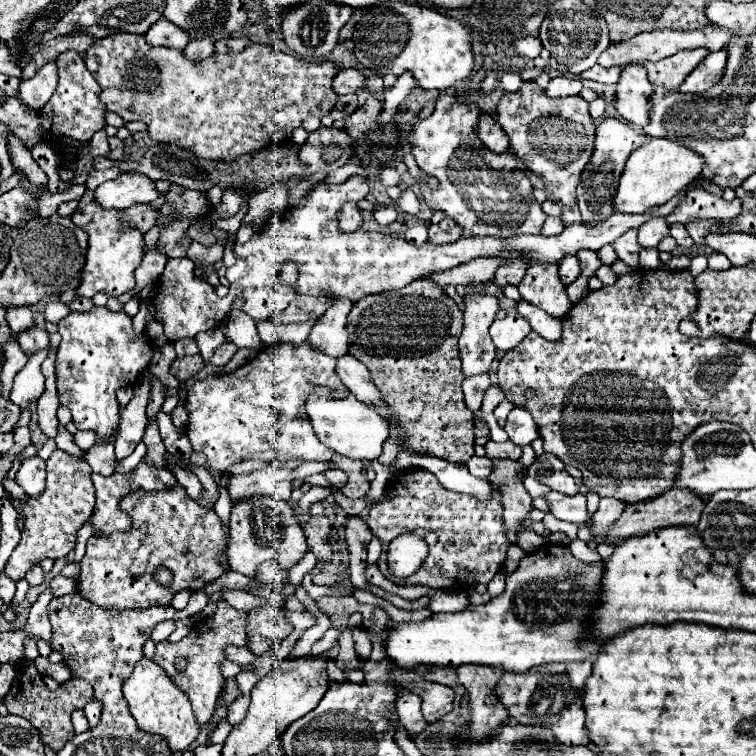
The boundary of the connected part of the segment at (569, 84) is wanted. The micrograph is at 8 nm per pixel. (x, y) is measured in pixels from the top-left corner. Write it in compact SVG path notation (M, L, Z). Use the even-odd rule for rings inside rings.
M558 76L552 78L550 84L546 86L546 94L552 98L564 98L564 96L576 96L582 90L582 82L578 78L566 78Z

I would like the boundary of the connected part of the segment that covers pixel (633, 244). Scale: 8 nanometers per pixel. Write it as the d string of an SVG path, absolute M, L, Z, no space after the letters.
M632 228L628 232L624 232L616 242L614 242L614 250L618 254L618 258L628 264L630 268L638 268L638 252L640 252L640 244L638 244L638 230Z

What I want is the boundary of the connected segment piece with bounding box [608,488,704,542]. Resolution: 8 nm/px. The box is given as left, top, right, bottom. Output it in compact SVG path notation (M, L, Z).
M672 488L656 498L650 498L650 500L644 500L644 502L636 502L636 504L628 504L624 508L624 514L622 518L614 524L612 532L608 532L610 540L612 542L620 542L628 536L634 536L634 534L646 534L646 532L652 532L656 528L664 528L664 526L678 526L678 524L686 524L686 526L696 526L698 520L700 520L700 514L704 510L704 500L698 498L696 494L692 492L684 492L680 488Z

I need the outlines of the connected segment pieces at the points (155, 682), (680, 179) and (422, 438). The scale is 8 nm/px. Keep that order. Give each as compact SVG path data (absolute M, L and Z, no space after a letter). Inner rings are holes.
M142 658L136 664L134 672L124 682L122 692L124 692L124 698L128 700L130 712L136 718L138 726L144 732L152 732L152 734L164 736L168 740L172 752L186 750L198 738L202 726L198 724L198 720L194 716L192 702L190 702L188 694L184 690L180 690L180 686L152 658Z
M652 138L650 142L642 144L630 154L626 168L622 172L620 184L618 184L616 210L638 214L638 212L648 210L650 206L664 204L672 196L676 196L676 192L690 186L700 176L702 168L704 168L704 156L698 156L696 152L688 150L686 146L674 140Z
M416 280L408 286L404 286L402 290L392 290L392 292L382 292L382 294L370 294L370 296L364 296L362 300L358 300L350 314L348 314L348 322L346 322L346 328L348 328L348 334L350 334L350 354L356 356L360 362L366 364L366 368L370 370L372 374L372 380L374 380L374 386L378 388L380 396L382 396L382 402L386 404L386 408L396 416L396 422L390 424L390 438L384 442L382 446L382 454L378 458L378 462L382 466L392 466L398 452L400 450L410 450L412 454L426 454L426 456L436 456L436 458L446 458L446 460L452 460L452 462L468 462L470 456L474 454L474 414L468 410L468 406L464 404L464 396L462 396L462 382L464 382L464 376L462 376L462 370L460 370L460 356L458 356L458 336L462 332L462 312L460 308L456 306L456 302L452 298L448 298L438 286L434 286L432 282L426 282L426 280ZM396 434L406 434L406 438L398 438Z

